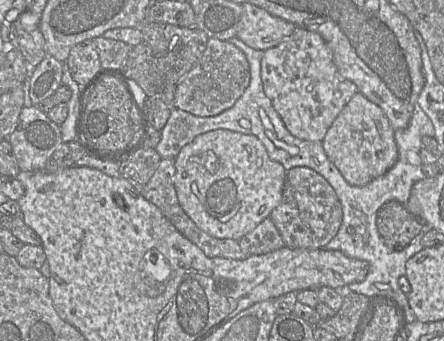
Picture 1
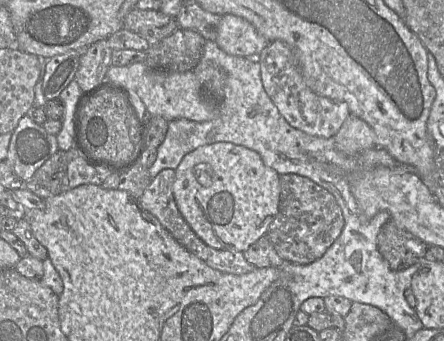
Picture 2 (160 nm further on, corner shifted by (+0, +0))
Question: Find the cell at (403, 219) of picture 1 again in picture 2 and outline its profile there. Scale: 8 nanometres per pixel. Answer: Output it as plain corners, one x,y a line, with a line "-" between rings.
392,219
382,225
377,236
377,248
381,256
394,271
404,270
422,259
428,245
405,229
400,228

